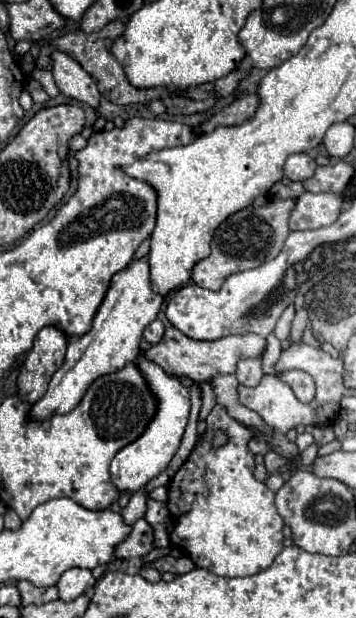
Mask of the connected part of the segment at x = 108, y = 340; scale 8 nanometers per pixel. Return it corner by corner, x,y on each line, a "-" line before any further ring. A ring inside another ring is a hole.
135,257
123,271
113,275
111,285
93,317
91,331
69,343
63,365
53,373
45,397
31,405
29,417
35,421
45,421
57,413
73,411
95,379
133,363
139,355
143,331
157,317
161,305
163,295
153,291
149,279
149,257

